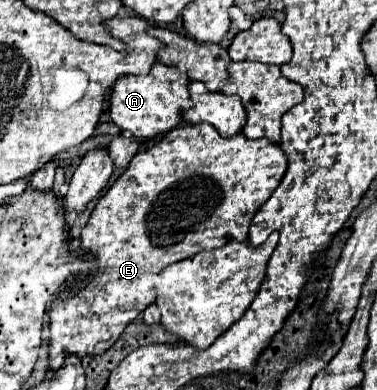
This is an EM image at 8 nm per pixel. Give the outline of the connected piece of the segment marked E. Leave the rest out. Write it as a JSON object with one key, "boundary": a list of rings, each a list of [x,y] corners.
{"boundary":[[[185,123],[183,127],[177,127],[175,131],[169,131],[169,135],[165,135],[165,139],[157,141],[151,149],[147,151],[139,151],[129,167],[117,177],[117,181],[109,187],[109,191],[97,201],[91,217],[89,217],[89,223],[83,227],[81,231],[81,249],[85,253],[89,253],[95,261],[97,261],[97,271],[91,275],[89,283],[85,287],[79,287],[79,289],[65,289],[63,293],[59,293],[55,297],[55,301],[51,303],[51,347],[49,347],[49,369],[59,369],[63,365],[63,359],[71,353],[77,353],[79,357],[83,355],[99,355],[99,353],[105,353],[117,339],[119,335],[123,333],[125,325],[131,323],[147,305],[151,305],[155,301],[155,279],[157,273],[161,273],[167,265],[171,263],[177,263],[177,261],[183,261],[183,259],[189,259],[201,251],[207,251],[207,249],[217,249],[217,247],[223,247],[225,243],[229,241],[247,241],[249,237],[249,225],[251,225],[251,219],[255,215],[255,211],[271,197],[271,193],[277,189],[277,185],[281,183],[283,175],[287,171],[287,157],[285,153],[281,151],[279,145],[267,141],[267,139],[247,139],[243,133],[237,133],[229,139],[221,137],[209,123],[197,123],[197,125],[189,125]]]}

